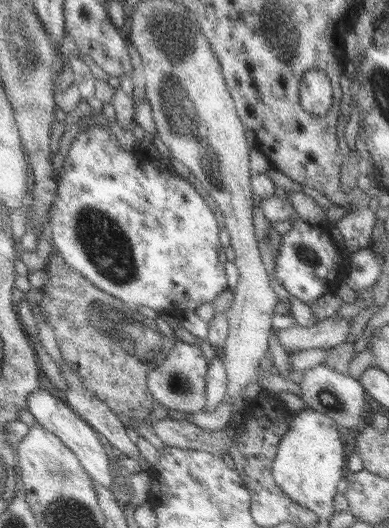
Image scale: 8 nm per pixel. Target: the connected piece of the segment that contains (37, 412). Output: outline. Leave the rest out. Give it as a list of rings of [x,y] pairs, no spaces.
[[[36,389],[36,392],[26,396],[26,411],[34,417],[36,425],[45,431],[52,433],[62,445],[68,448],[79,461],[82,469],[88,474],[93,483],[110,491],[112,488],[112,478],[108,472],[108,459],[104,454],[103,441],[96,434],[90,425],[87,425],[81,418],[78,418],[62,401],[57,393],[51,394],[44,390]]]

